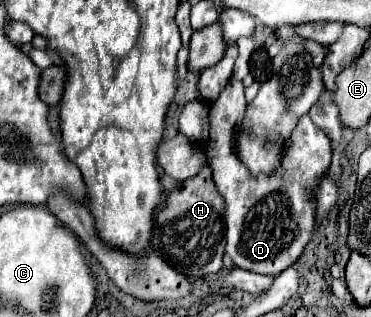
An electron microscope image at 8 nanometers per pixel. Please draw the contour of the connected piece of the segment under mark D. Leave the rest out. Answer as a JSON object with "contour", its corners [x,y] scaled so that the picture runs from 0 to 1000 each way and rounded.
{"contour":[[[620,252],[609,284],[566,334],[571,404],[558,451],[558,492],[574,568],[593,618],[609,631],[609,801],[642,845],[749,871],[787,839],[819,795],[846,732],[846,650],[836,644],[836,593],[846,568],[873,555],[895,511],[889,435],[846,397],[836,366],[814,366],[765,461],[760,530],[739,555],[674,555],[663,524],[636,505],[631,429],[663,353],[658,271]]]}

